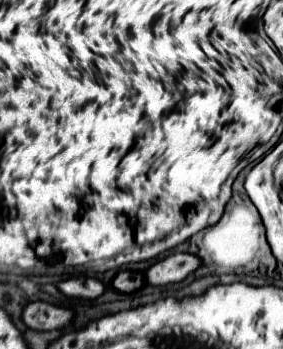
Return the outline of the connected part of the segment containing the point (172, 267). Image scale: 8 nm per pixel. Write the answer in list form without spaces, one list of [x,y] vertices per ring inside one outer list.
[[[171,254],[159,262],[155,262],[147,272],[147,282],[149,284],[173,284],[185,280],[189,274],[193,274],[203,260],[195,254]]]

